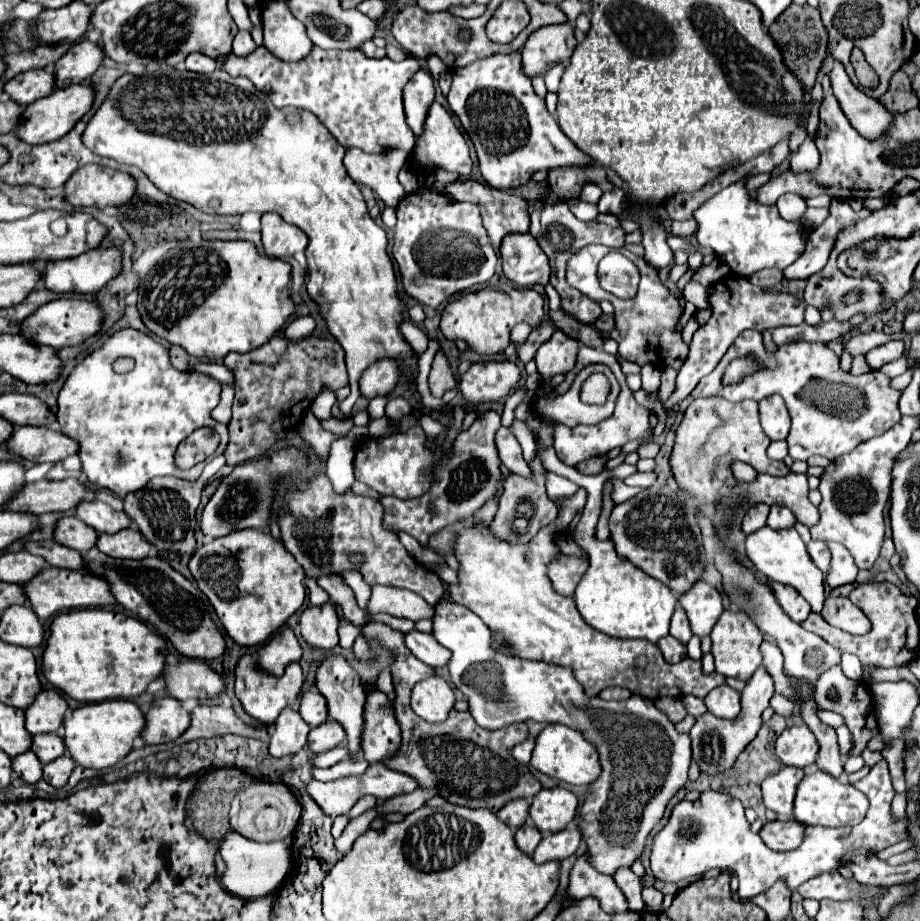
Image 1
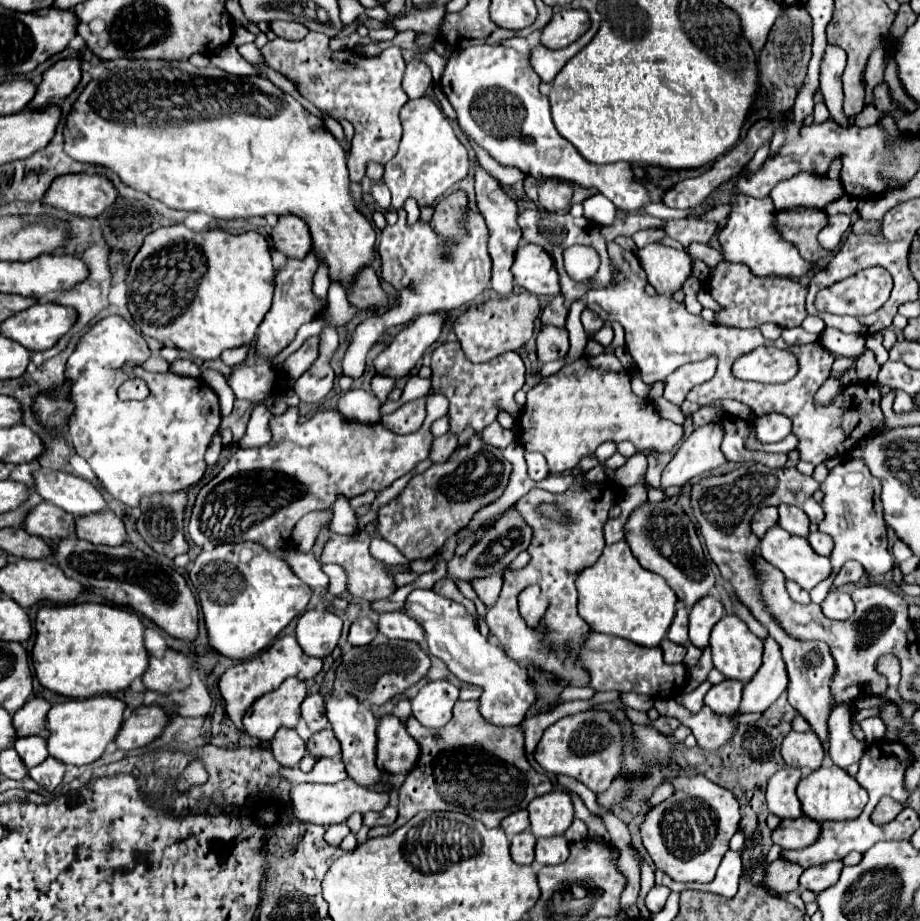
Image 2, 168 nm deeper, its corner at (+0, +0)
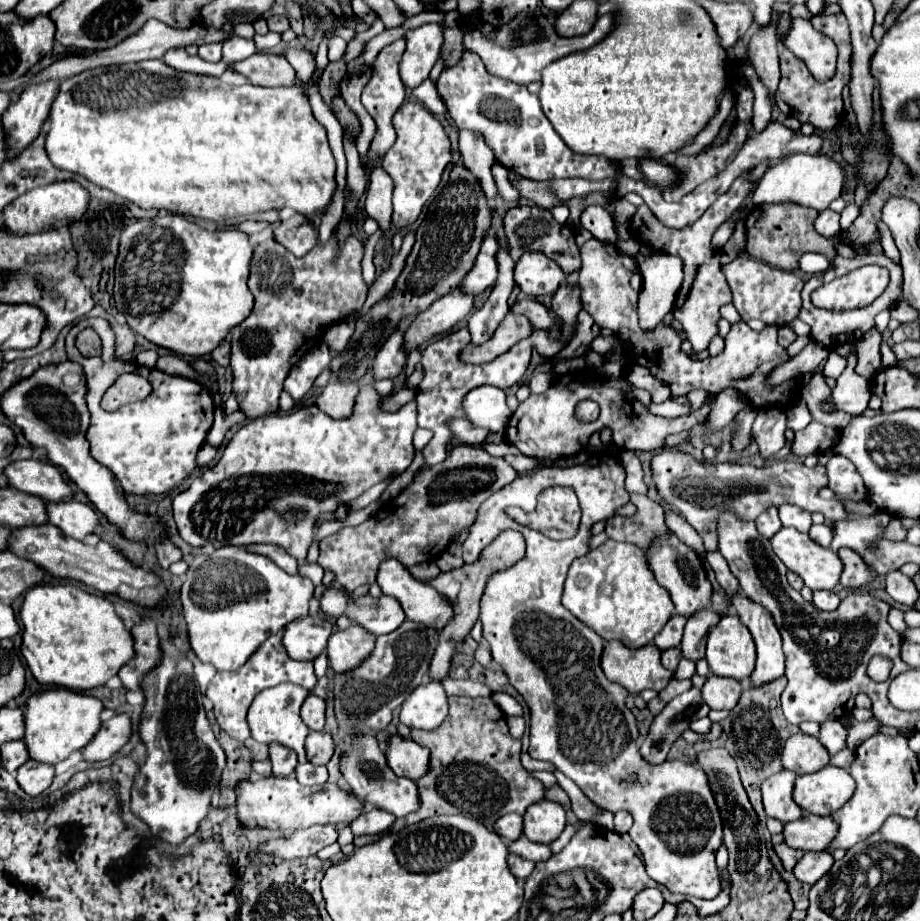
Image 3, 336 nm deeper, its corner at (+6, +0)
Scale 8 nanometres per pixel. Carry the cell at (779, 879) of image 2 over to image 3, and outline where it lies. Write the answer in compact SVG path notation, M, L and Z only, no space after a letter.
M775 844L773 850L777 852L777 856L779 856L779 860L783 862L783 868L785 868L787 872L793 870L793 866L797 864L797 860L799 860L801 854L803 854L801 850L793 850L793 848L785 846L785 844Z

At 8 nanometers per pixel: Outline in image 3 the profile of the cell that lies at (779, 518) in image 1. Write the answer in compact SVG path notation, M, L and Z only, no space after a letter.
M793 504L779 506L779 518L781 518L783 526L793 526L799 532L809 532L809 528L811 528L811 514Z

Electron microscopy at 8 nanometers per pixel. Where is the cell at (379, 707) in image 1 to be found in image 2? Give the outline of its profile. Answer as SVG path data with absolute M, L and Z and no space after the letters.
M393 714L381 718L377 738L377 766L391 776L405 778L419 760L419 744L407 734L405 724Z

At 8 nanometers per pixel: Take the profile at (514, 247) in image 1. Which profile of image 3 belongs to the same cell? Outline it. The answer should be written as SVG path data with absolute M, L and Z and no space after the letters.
M527 250L515 264L515 284L527 296L553 294L561 282L565 282L565 274L541 252Z

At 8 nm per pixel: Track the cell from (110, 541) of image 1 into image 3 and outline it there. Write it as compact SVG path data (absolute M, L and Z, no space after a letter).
M69 500L65 504L47 504L49 508L49 522L61 528L67 536L75 540L85 540L87 536L95 534L99 528L99 514L77 500Z

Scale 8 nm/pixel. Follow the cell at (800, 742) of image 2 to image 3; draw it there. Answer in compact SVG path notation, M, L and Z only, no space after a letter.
M803 732L791 736L781 754L783 766L795 774L817 772L829 764L829 758L831 756L825 746L815 736Z

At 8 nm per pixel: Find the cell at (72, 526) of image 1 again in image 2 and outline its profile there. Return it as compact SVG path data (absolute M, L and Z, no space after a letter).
M41 502L25 514L23 530L43 540L59 540L75 532L75 518L51 502Z

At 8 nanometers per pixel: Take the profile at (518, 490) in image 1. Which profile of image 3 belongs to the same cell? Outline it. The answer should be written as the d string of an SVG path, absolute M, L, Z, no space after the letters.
M503 530L483 552L481 556L473 562L473 564L463 564L461 568L453 568L449 572L441 572L437 578L427 580L429 586L433 586L437 592L445 594L449 598L449 602L453 604L455 616L449 624L449 628L445 628L445 632L439 636L439 644L431 662L431 678L435 680L443 680L447 676L449 670L449 662L457 650L457 644L461 644L465 640L465 636L471 632L475 620L479 618L479 600L483 596L485 584L489 580L491 574L505 570L509 566L513 566L517 560L521 560L521 556L525 554L525 540L517 530Z

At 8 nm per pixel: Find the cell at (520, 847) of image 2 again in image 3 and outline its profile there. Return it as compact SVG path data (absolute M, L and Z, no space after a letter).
M509 854L507 862L509 862L509 868L511 868L513 876L515 876L519 882L523 882L523 880L529 876L529 872L533 872L533 868L535 868L535 862L523 860L523 858L517 856L517 854Z

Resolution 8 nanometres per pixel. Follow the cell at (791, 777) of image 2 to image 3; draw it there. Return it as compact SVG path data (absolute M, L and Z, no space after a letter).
M781 770L773 776L769 776L763 784L761 784L761 792L763 792L763 806L765 806L765 814L769 818L777 818L783 824L799 820L803 816L803 810L795 804L791 792L793 792L793 784L795 784L797 774L789 772L789 770Z

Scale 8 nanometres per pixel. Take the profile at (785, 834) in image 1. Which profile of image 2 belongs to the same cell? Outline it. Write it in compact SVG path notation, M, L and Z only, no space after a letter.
M801 816L795 820L781 820L777 830L773 832L773 842L783 846L785 850L807 848L815 844L815 840L819 838L819 832L821 832L821 824L807 816Z

